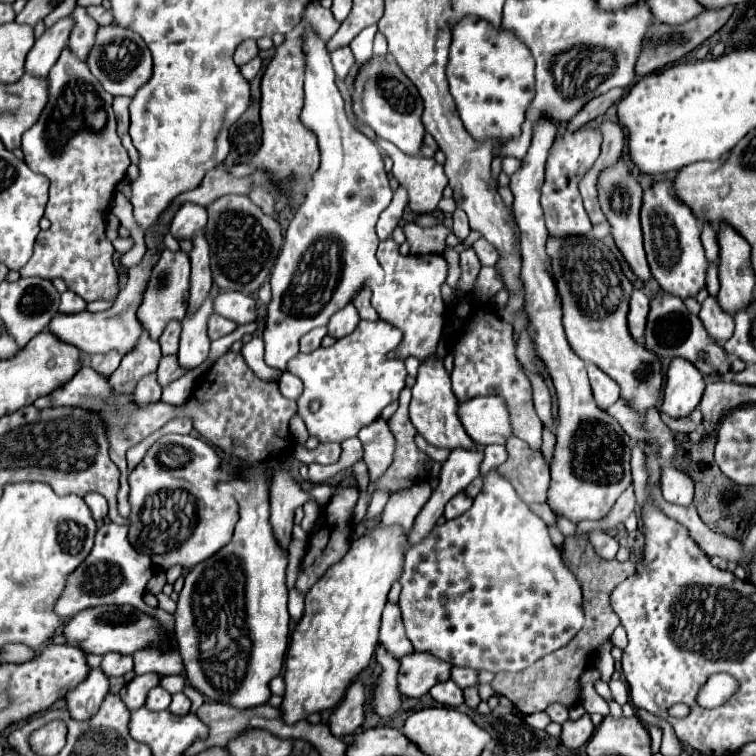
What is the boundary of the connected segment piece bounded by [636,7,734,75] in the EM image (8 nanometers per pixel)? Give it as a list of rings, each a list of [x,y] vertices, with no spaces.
[[[722,7],[722,9],[710,9],[698,17],[694,17],[692,21],[686,21],[684,25],[676,25],[676,27],[670,27],[670,25],[654,25],[648,35],[646,35],[646,43],[644,43],[644,49],[642,49],[642,55],[638,57],[638,63],[636,63],[636,73],[638,75],[648,75],[648,73],[654,73],[666,65],[672,65],[676,63],[678,59],[682,59],[686,53],[690,53],[692,49],[696,49],[700,43],[704,43],[708,37],[712,37],[722,25],[726,25],[726,21],[730,19],[734,7]]]

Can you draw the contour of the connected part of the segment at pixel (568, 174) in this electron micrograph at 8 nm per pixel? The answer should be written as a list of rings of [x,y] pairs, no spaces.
[[[586,125],[574,133],[564,131],[560,137],[556,137],[556,141],[550,149],[548,163],[546,163],[546,183],[542,187],[542,199],[540,199],[550,235],[554,235],[554,237],[566,237],[570,233],[590,235],[592,223],[582,205],[578,183],[586,175],[586,171],[594,165],[594,161],[598,159],[600,145],[602,145],[602,133],[600,133],[598,125]]]

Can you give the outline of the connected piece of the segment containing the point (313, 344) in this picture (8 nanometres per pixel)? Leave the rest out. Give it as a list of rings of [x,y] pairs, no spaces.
[[[326,327],[312,329],[310,333],[306,333],[306,335],[300,339],[300,353],[312,353],[314,349],[318,349],[324,335],[326,335]]]

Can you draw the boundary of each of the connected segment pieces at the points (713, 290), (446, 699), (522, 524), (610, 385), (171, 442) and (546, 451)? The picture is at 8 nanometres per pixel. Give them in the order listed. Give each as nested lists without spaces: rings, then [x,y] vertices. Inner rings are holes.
[[[717,262],[709,263],[707,273],[706,273],[706,288],[712,297],[717,298],[720,289]]]
[[[444,681],[438,683],[430,689],[430,695],[434,701],[438,701],[440,705],[448,705],[448,707],[458,707],[464,703],[464,695],[462,689],[454,683],[454,681]]]
[[[490,469],[484,475],[482,491],[476,495],[474,505],[462,517],[446,521],[444,525],[436,525],[432,529],[432,533],[422,543],[418,543],[418,545],[414,545],[406,551],[404,569],[402,569],[402,575],[400,575],[400,585],[402,585],[402,593],[400,593],[398,605],[402,609],[402,619],[404,619],[404,625],[406,625],[406,633],[408,633],[408,639],[412,641],[414,649],[416,651],[430,651],[438,659],[448,661],[450,665],[456,665],[456,667],[470,667],[470,669],[476,669],[476,671],[484,669],[484,671],[492,671],[492,673],[522,671],[528,665],[532,665],[534,661],[538,661],[540,657],[564,647],[584,625],[580,583],[576,581],[576,577],[562,563],[560,551],[550,541],[546,523],[518,497],[518,493],[510,485],[510,481],[506,481],[496,469]]]
[[[592,363],[588,365],[588,377],[590,377],[590,385],[594,391],[596,405],[600,409],[608,409],[612,403],[616,403],[616,399],[620,397],[620,387],[612,377],[608,377],[604,371],[600,371]]]
[[[166,435],[148,449],[146,457],[130,473],[128,501],[132,511],[130,511],[128,541],[138,553],[148,555],[158,569],[168,569],[172,565],[192,569],[194,565],[218,553],[232,539],[232,531],[238,521],[238,503],[232,495],[220,489],[216,481],[218,467],[220,457],[206,441],[192,435]]]
[[[544,427],[542,441],[542,455],[546,457],[546,461],[548,461],[548,465],[550,466],[553,458],[554,446],[556,443],[555,435],[552,435],[552,433]]]

